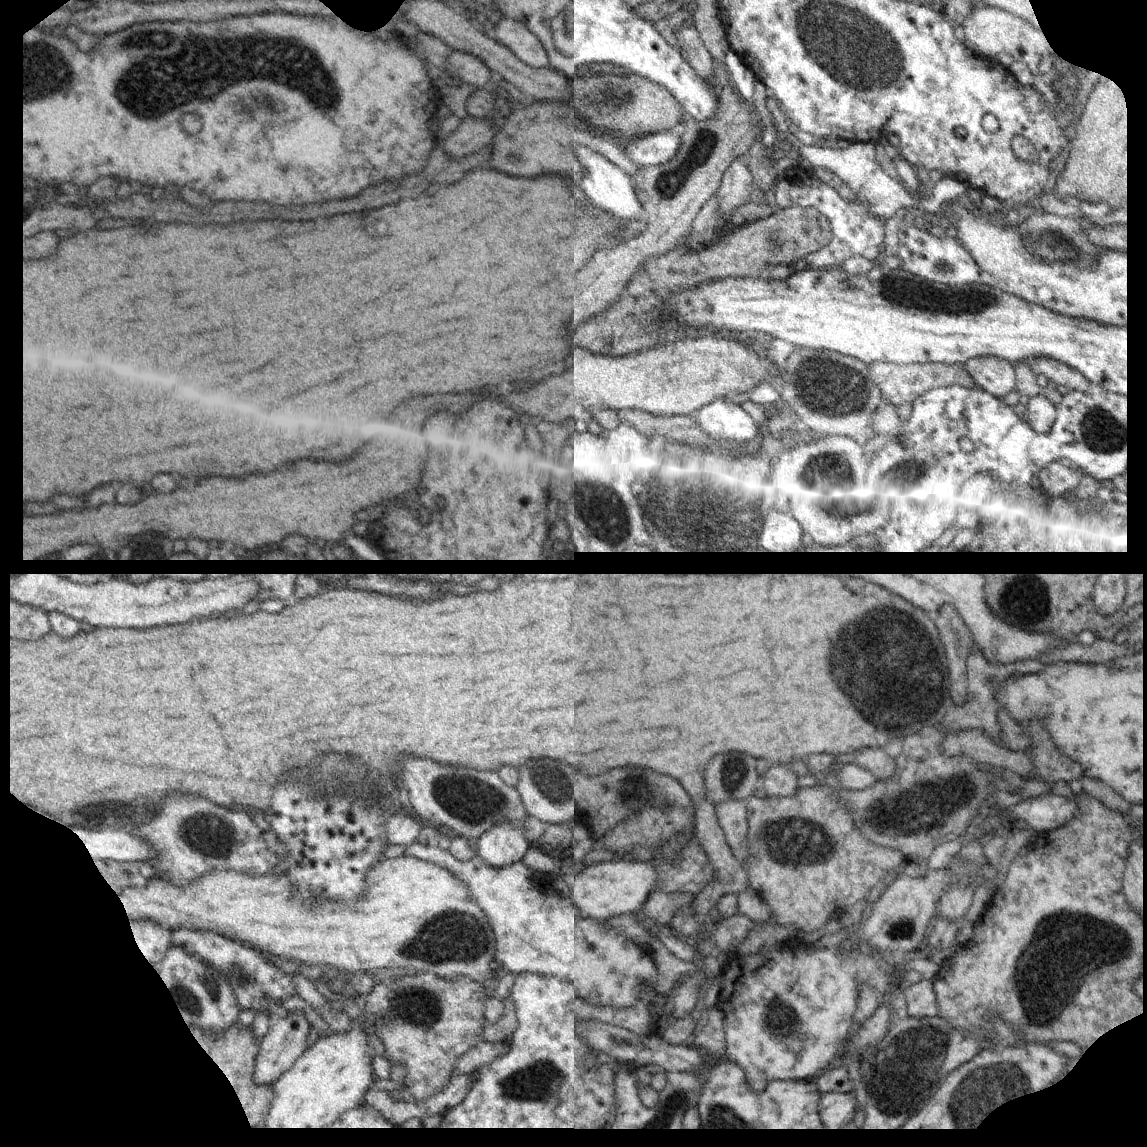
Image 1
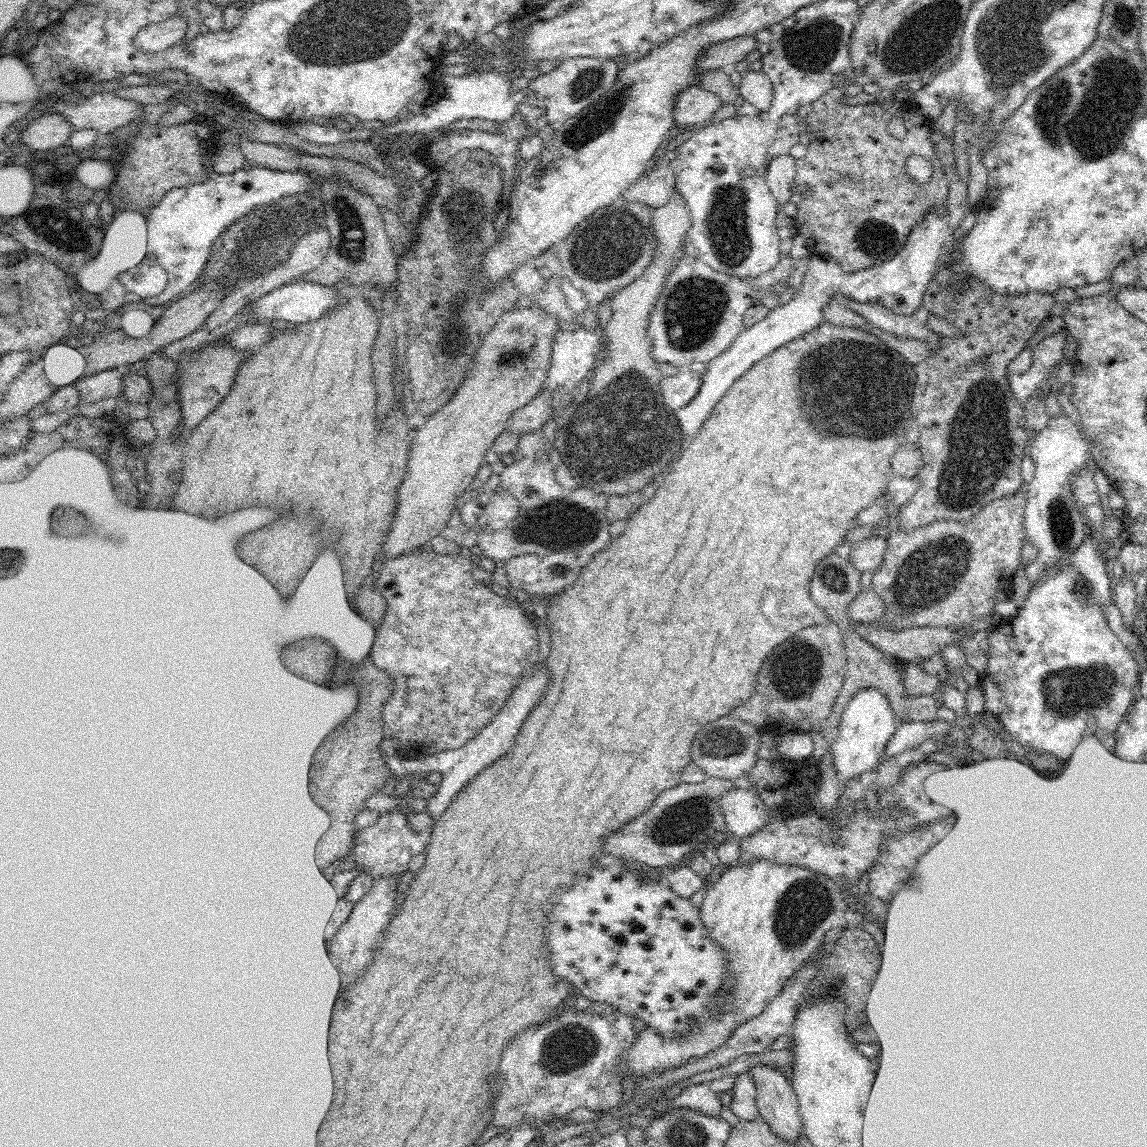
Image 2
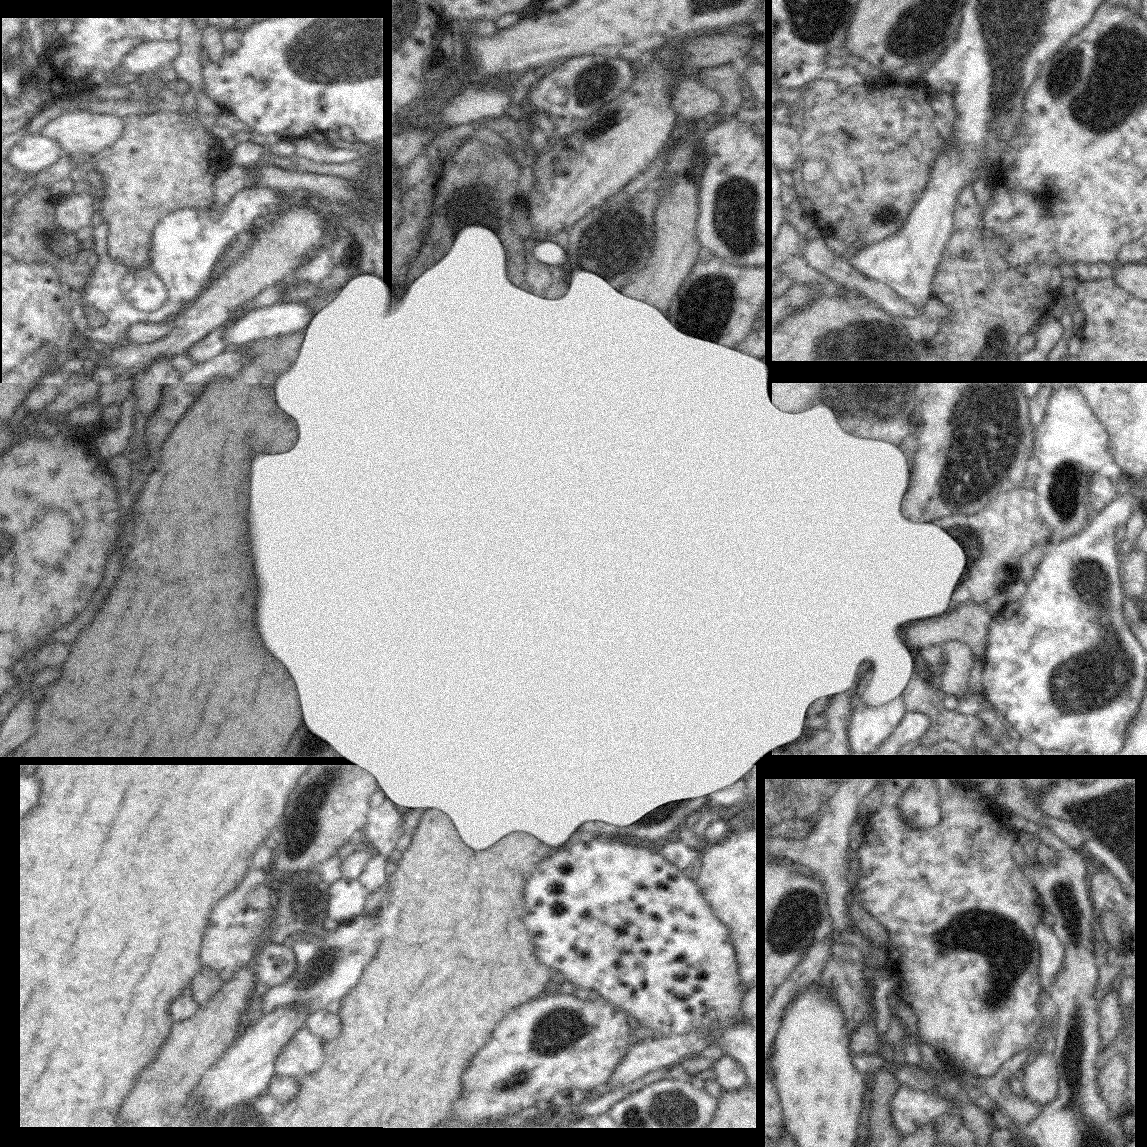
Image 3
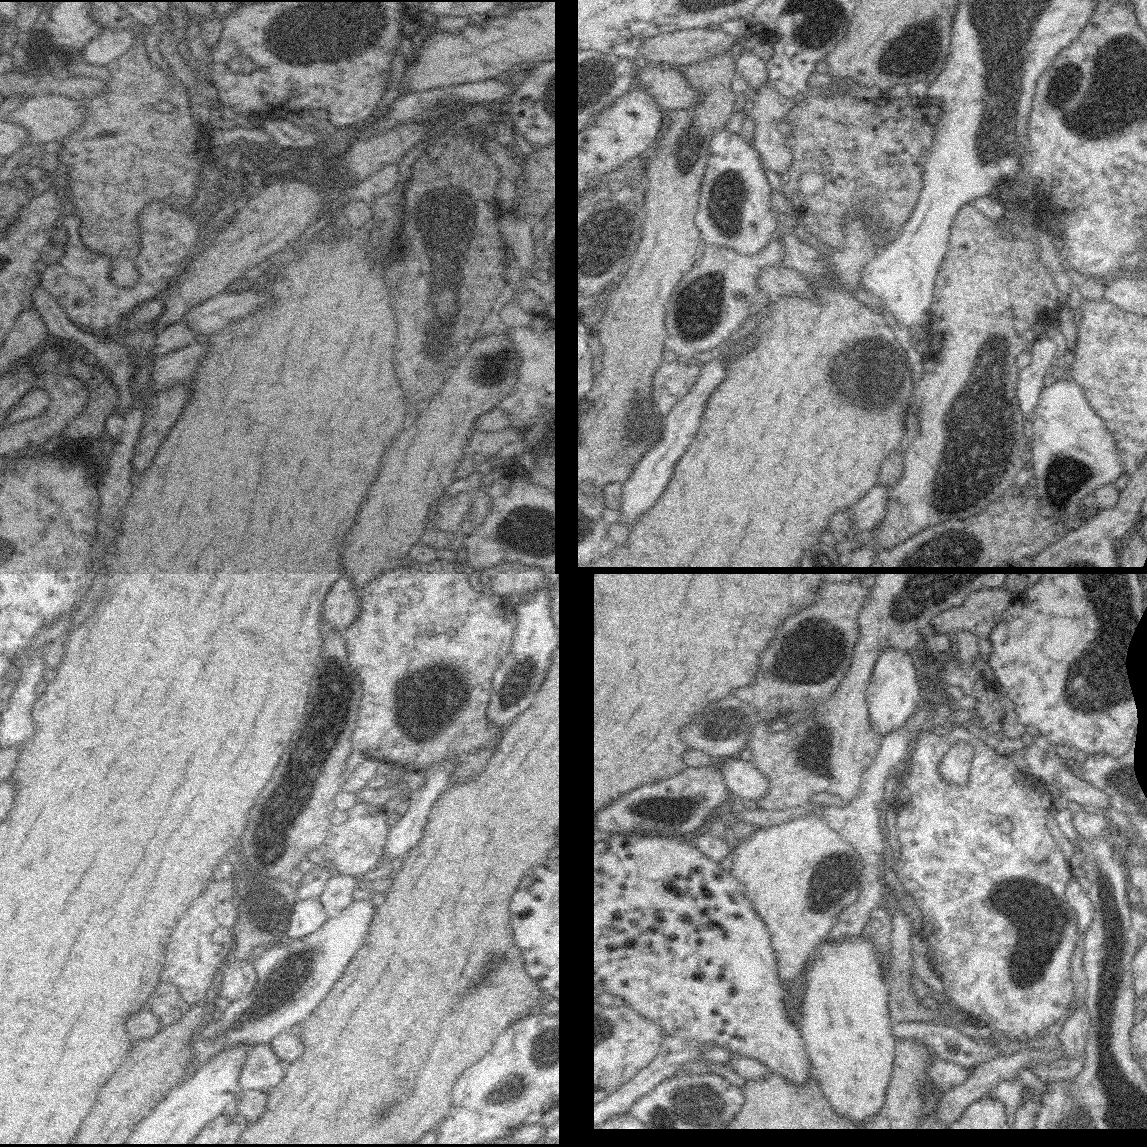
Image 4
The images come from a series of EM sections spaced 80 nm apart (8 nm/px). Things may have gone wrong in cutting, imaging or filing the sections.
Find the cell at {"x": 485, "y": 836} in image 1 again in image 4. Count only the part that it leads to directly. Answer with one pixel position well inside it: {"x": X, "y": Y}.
{"x": 741, "y": 778}

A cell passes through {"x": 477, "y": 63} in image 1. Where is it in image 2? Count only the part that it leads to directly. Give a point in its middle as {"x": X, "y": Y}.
{"x": 96, "y": 388}

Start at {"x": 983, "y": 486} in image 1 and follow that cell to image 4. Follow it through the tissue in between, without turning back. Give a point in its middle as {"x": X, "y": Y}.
{"x": 770, "y": 107}

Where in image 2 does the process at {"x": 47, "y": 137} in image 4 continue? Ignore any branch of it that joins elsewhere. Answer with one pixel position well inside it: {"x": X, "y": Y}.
{"x": 101, "y": 112}

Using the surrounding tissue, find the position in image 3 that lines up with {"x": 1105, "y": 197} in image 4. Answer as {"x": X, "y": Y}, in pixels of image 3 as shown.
{"x": 1107, "y": 183}

